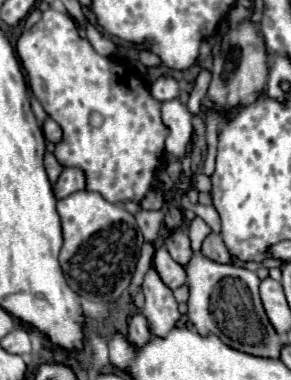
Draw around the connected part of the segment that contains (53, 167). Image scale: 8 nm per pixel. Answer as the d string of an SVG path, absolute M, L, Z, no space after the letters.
M46 152L46 154L44 154L44 168L46 168L46 174L48 174L50 182L56 182L58 174L62 172L62 166L58 164L58 160L54 158L52 152Z

